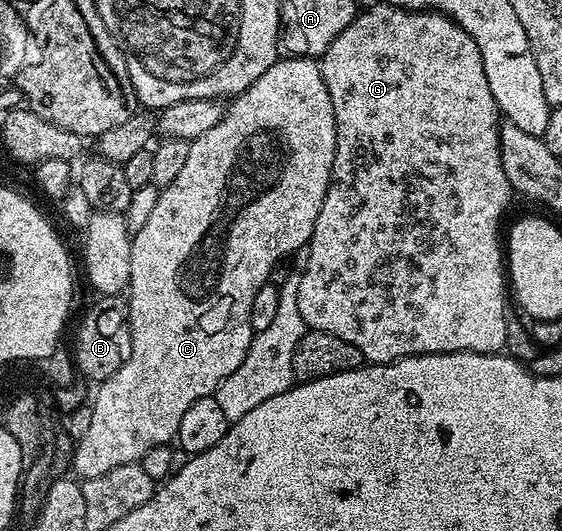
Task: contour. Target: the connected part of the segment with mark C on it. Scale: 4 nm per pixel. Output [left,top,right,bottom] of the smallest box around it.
[71,56,336,480]

